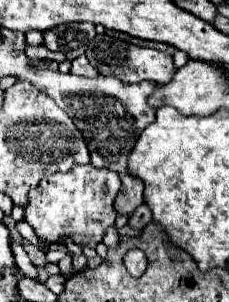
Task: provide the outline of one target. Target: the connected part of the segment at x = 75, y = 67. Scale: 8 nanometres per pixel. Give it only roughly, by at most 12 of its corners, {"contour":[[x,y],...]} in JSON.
{"contour":[[85,55],[71,61],[71,73],[81,77],[97,77]]}

